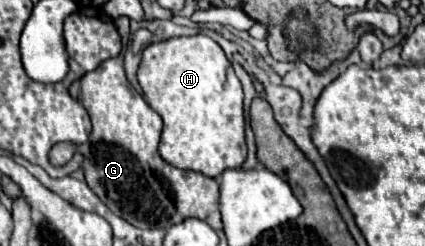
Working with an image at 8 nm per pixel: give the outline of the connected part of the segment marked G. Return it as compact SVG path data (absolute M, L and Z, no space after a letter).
M117 18L115 26L123 43L119 56L101 62L99 68L87 72L79 84L79 102L89 112L93 132L89 136L89 152L85 152L85 180L89 188L109 206L111 212L125 218L137 228L171 228L185 218L209 218L213 230L221 230L219 184L199 172L179 170L167 164L159 152L161 116L143 100L143 96L127 82L123 66L129 42L129 20Z

